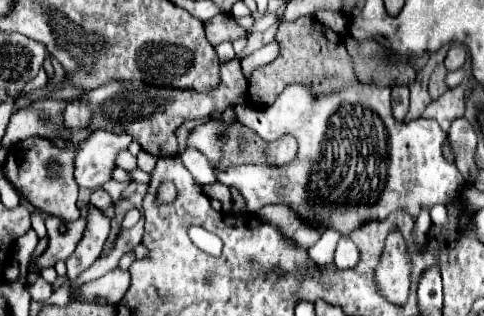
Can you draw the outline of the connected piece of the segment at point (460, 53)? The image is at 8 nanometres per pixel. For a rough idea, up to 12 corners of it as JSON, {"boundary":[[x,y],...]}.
{"boundary":[[452,46],[444,60],[446,70],[458,70],[466,62],[466,52]]}

